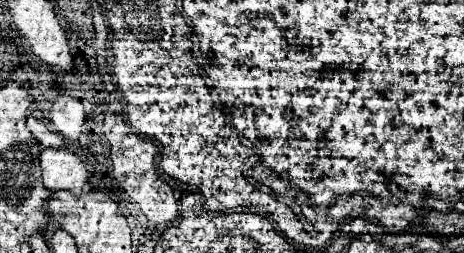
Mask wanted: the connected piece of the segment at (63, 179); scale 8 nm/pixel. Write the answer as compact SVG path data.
M47 148L41 152L43 184L51 192L69 190L79 196L89 182L89 172L81 158L67 148Z

